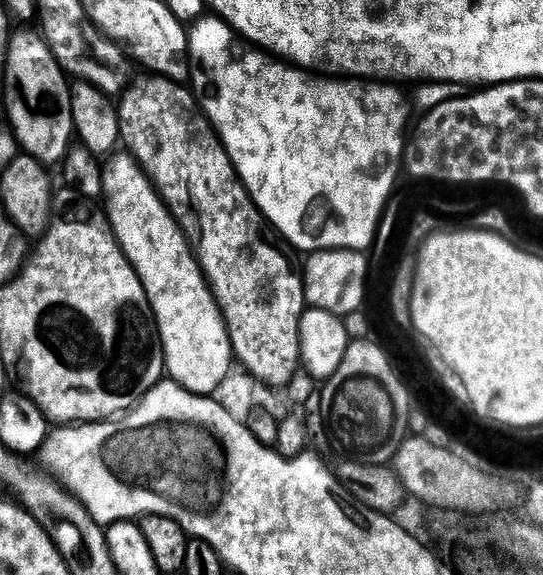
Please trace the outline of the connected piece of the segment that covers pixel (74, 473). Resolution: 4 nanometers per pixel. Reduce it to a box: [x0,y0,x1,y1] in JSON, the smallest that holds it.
[37,423,135,528]

